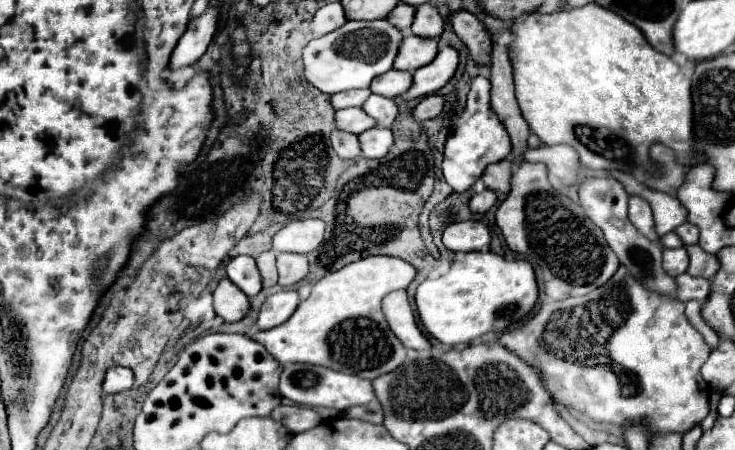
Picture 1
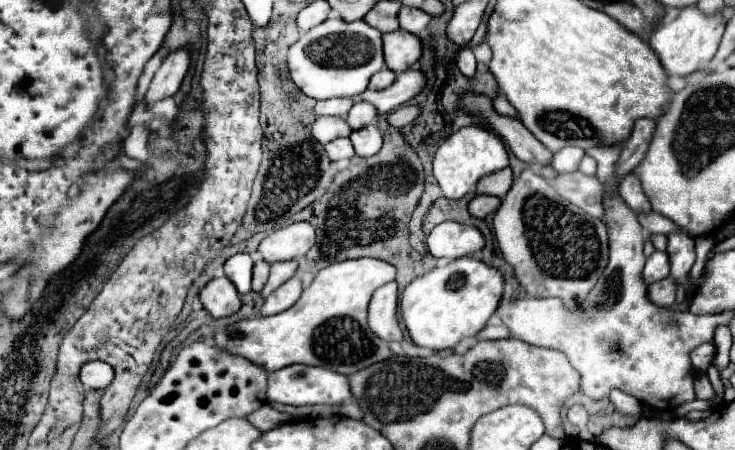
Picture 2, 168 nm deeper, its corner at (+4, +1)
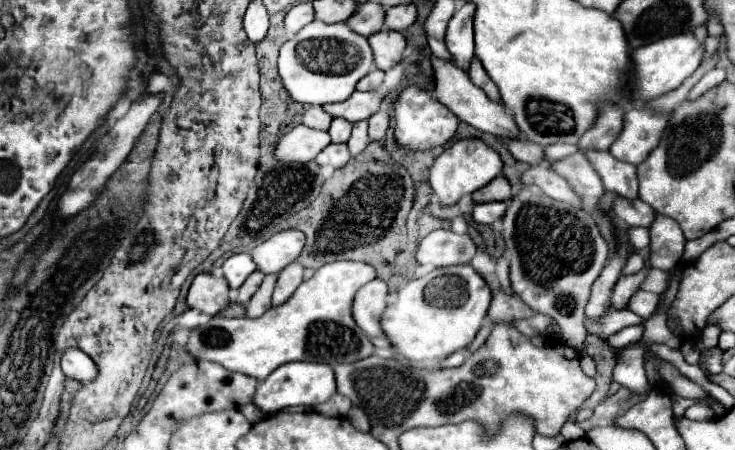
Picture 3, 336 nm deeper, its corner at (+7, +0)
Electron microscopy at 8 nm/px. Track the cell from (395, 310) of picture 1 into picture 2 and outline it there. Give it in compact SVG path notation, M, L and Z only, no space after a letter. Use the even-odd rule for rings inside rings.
M389 282L375 290L369 302L369 326L385 342L403 340L403 330L397 322L397 282Z

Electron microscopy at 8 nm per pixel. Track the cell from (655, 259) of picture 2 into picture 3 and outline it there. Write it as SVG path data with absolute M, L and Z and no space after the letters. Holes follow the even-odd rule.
M644 267L640 273L636 275L628 275L628 277L620 277L616 283L616 289L612 293L612 309L626 309L628 307L628 299L640 289L640 283L644 281L648 273L648 267Z

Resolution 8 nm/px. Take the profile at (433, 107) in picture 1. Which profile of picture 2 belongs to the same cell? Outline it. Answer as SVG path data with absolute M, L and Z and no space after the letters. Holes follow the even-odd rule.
M407 104L407 106L401 106L397 108L391 116L389 116L389 124L395 126L395 128L403 128L405 124L413 122L417 116L421 114L421 106L415 106L415 104Z

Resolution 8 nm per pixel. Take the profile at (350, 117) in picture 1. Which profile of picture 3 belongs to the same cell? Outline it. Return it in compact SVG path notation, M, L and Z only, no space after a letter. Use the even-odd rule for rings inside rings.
M298 125L276 143L272 153L280 163L308 163L328 143L330 143L328 131L318 131L318 129Z

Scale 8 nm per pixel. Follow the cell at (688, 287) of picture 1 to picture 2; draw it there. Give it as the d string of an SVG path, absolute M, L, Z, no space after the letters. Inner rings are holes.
M671 276L649 284L649 298L659 306L675 304L675 294L677 294L677 282Z

